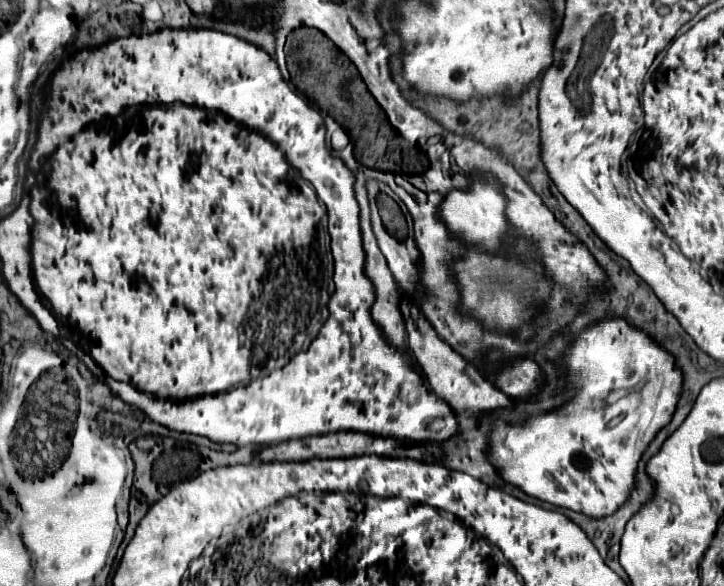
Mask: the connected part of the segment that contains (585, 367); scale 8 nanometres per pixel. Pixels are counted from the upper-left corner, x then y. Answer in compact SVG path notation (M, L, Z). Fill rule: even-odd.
M605 320L579 334L571 350L565 354L565 368L567 378L573 382L577 392L575 400L553 414L535 416L517 426L495 422L495 428L489 434L491 462L499 468L505 482L519 486L529 496L593 518L603 518L613 514L629 498L637 462L657 430L669 424L679 400L683 378L675 368L673 356L657 346L649 336L629 326L625 320ZM613 390L639 390L641 394L633 396L633 402L629 400L631 396L625 396L619 402L609 404L607 396Z

